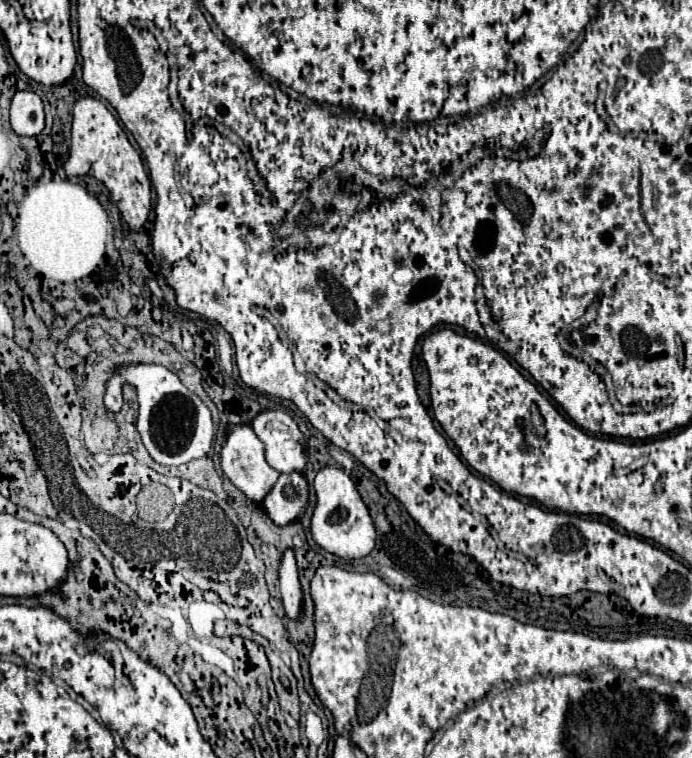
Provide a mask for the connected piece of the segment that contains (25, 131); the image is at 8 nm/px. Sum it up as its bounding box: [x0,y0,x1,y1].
[11,91,45,135]

